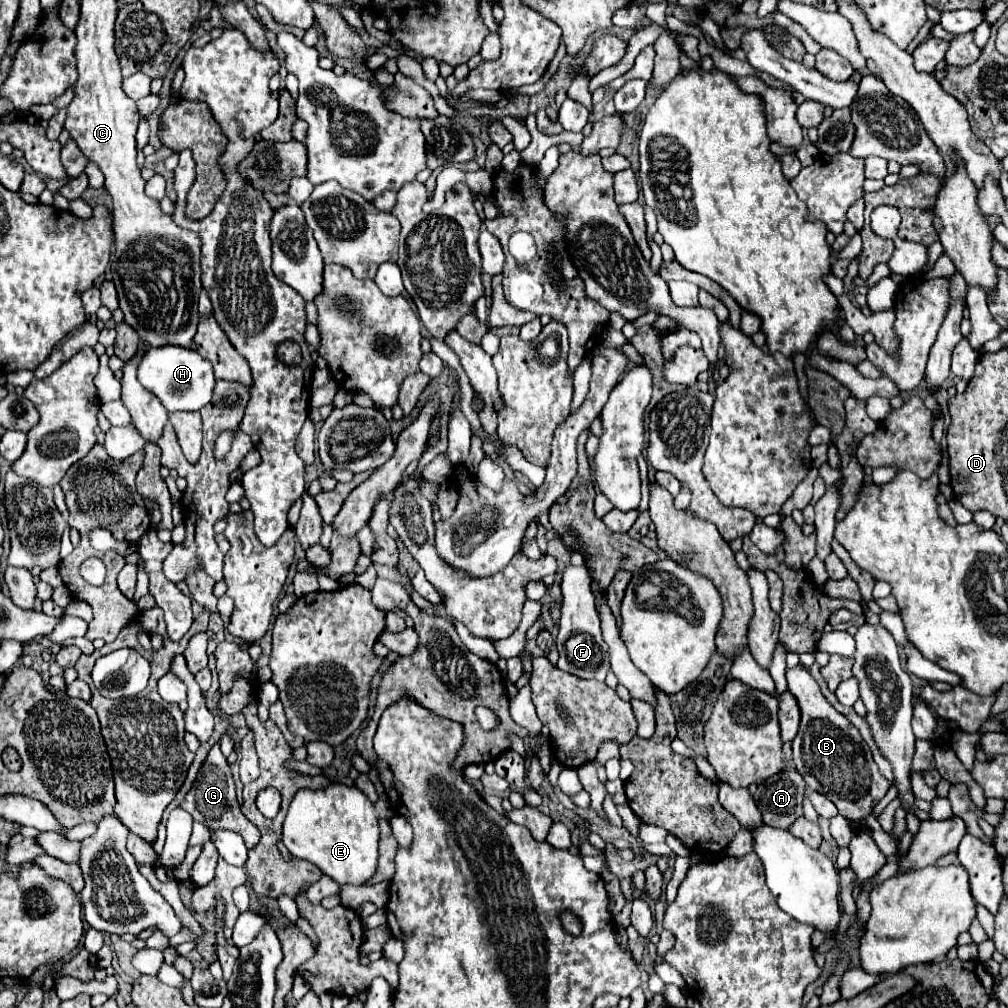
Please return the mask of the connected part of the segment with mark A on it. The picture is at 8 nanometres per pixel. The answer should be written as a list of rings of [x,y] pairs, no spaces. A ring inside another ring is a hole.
[[[789,766],[759,784],[753,798],[765,824],[787,830],[799,816],[803,816],[805,780],[793,766]]]

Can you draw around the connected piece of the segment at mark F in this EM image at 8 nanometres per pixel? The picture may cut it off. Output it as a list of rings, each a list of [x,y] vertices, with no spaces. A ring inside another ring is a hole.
[[[585,564],[565,566],[563,576],[561,576],[561,592],[563,592],[561,622],[559,622],[559,634],[555,640],[557,650],[559,650],[557,668],[567,670],[569,674],[575,674],[579,678],[593,678],[593,680],[603,682],[609,670],[609,664],[607,664],[609,648],[601,638],[599,614],[593,602],[593,592],[591,592],[591,574]]]

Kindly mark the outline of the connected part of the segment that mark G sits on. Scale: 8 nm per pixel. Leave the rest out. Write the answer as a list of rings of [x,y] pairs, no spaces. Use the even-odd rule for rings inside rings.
[[[219,744],[211,746],[211,750],[209,750],[209,754],[207,754],[207,758],[205,758],[205,762],[203,762],[203,766],[201,766],[201,770],[199,770],[195,782],[193,782],[193,788],[187,792],[185,800],[181,802],[181,808],[187,810],[193,816],[195,822],[201,822],[211,830],[213,828],[225,828],[225,830],[239,832],[243,836],[247,848],[255,848],[259,838],[261,838],[259,828],[243,816],[241,808],[239,808],[237,800],[235,800],[233,774],[231,774],[231,768],[229,768],[227,758],[223,756]]]

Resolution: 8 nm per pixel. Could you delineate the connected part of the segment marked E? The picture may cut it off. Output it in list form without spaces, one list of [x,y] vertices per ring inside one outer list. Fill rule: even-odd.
[[[331,784],[323,790],[301,788],[289,806],[283,824],[283,842],[295,858],[315,864],[337,884],[361,886],[375,874],[377,868],[377,818],[392,816],[393,810],[391,805],[389,807],[389,801],[378,800],[371,804],[367,796],[355,786]]]

